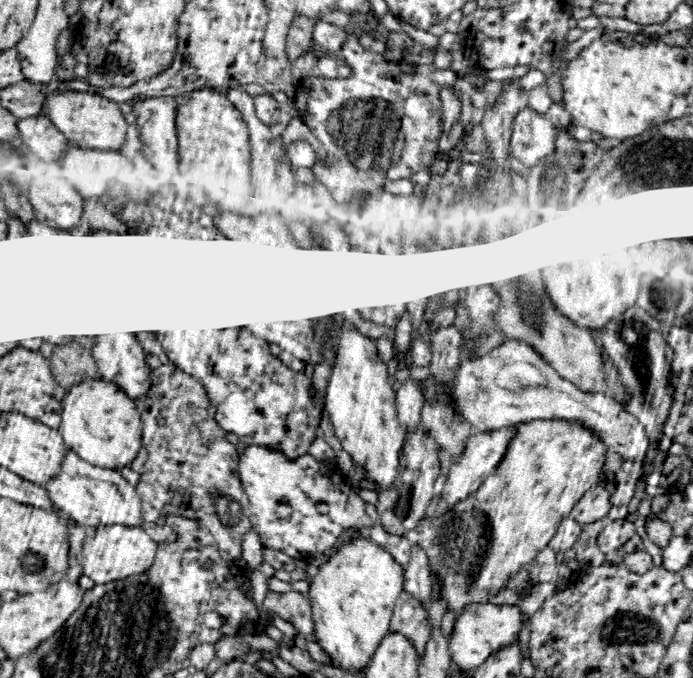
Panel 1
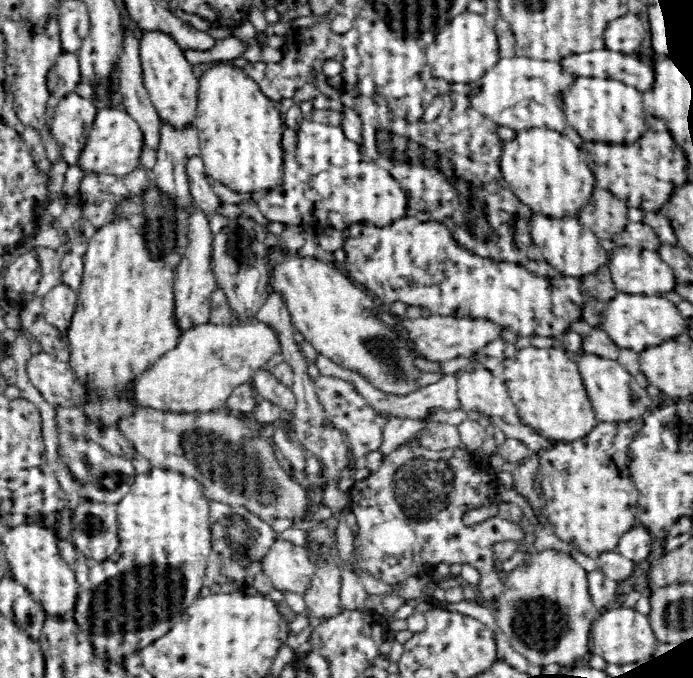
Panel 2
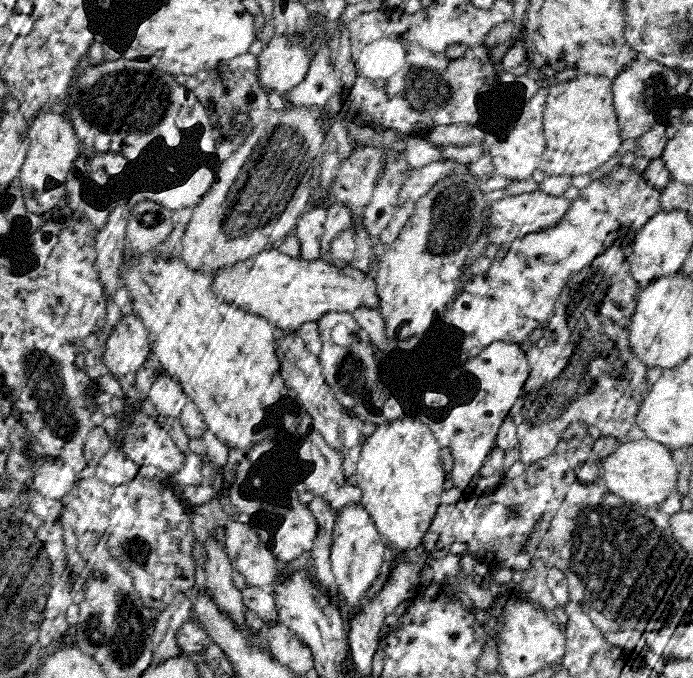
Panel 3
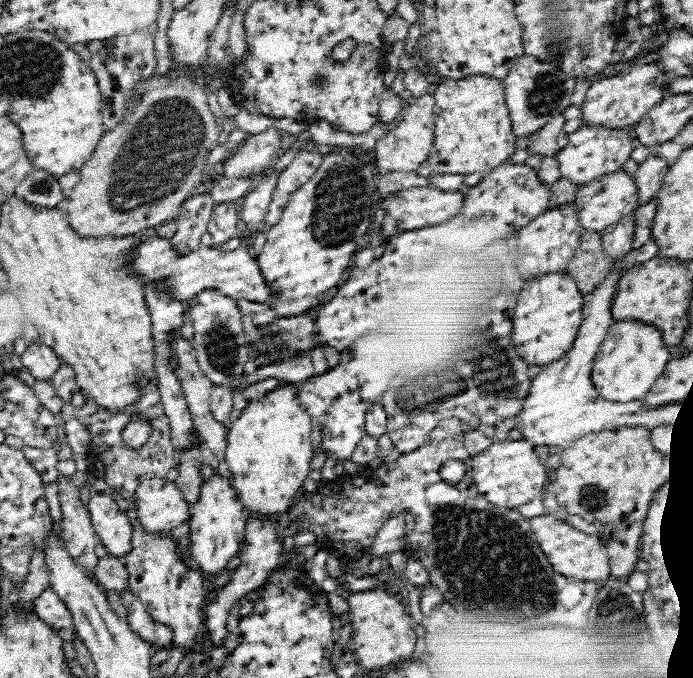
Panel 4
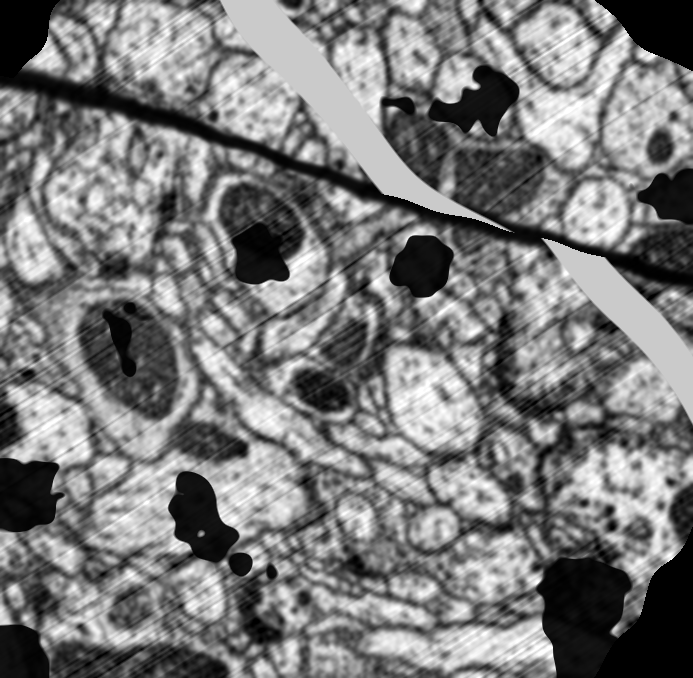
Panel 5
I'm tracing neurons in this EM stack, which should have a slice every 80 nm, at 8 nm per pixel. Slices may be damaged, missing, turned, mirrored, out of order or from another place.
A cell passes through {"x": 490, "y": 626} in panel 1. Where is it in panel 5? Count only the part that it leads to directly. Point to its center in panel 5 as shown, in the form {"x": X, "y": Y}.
{"x": 434, "y": 525}

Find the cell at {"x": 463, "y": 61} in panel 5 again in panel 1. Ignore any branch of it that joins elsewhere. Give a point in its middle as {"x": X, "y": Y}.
{"x": 100, "y": 425}

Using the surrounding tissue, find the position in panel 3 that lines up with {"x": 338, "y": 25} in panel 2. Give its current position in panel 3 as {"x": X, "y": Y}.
{"x": 534, "y": 549}

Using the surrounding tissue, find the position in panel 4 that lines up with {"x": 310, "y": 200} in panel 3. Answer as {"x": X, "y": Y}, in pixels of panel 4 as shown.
{"x": 194, "y": 182}

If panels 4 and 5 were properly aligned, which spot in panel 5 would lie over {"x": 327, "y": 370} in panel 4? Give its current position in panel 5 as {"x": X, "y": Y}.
{"x": 404, "y": 311}

